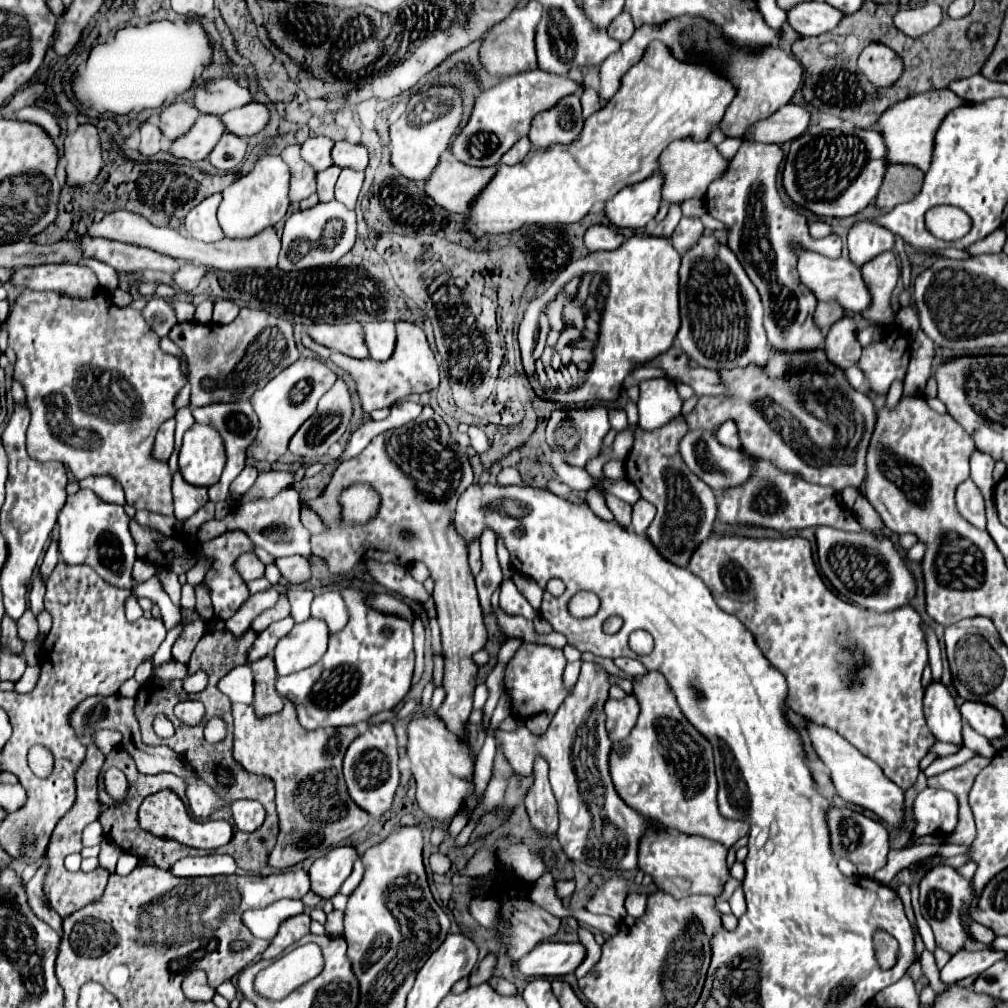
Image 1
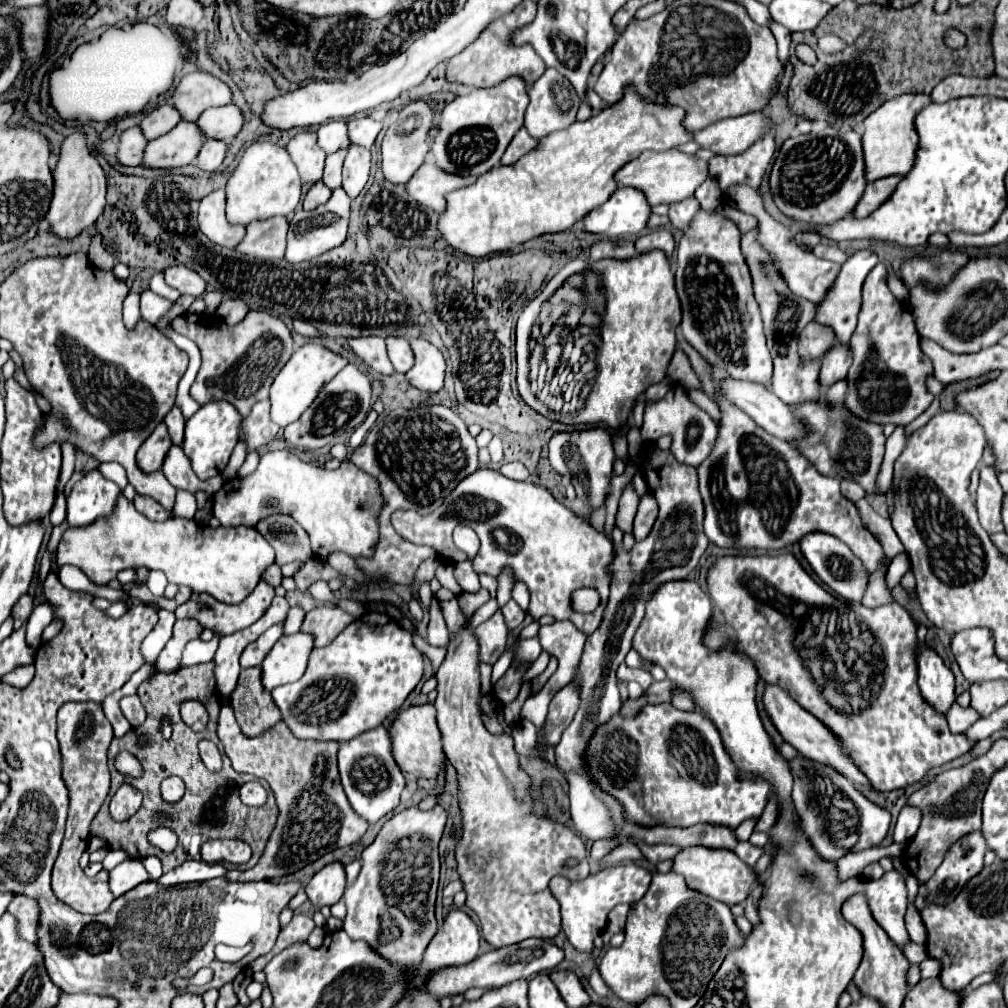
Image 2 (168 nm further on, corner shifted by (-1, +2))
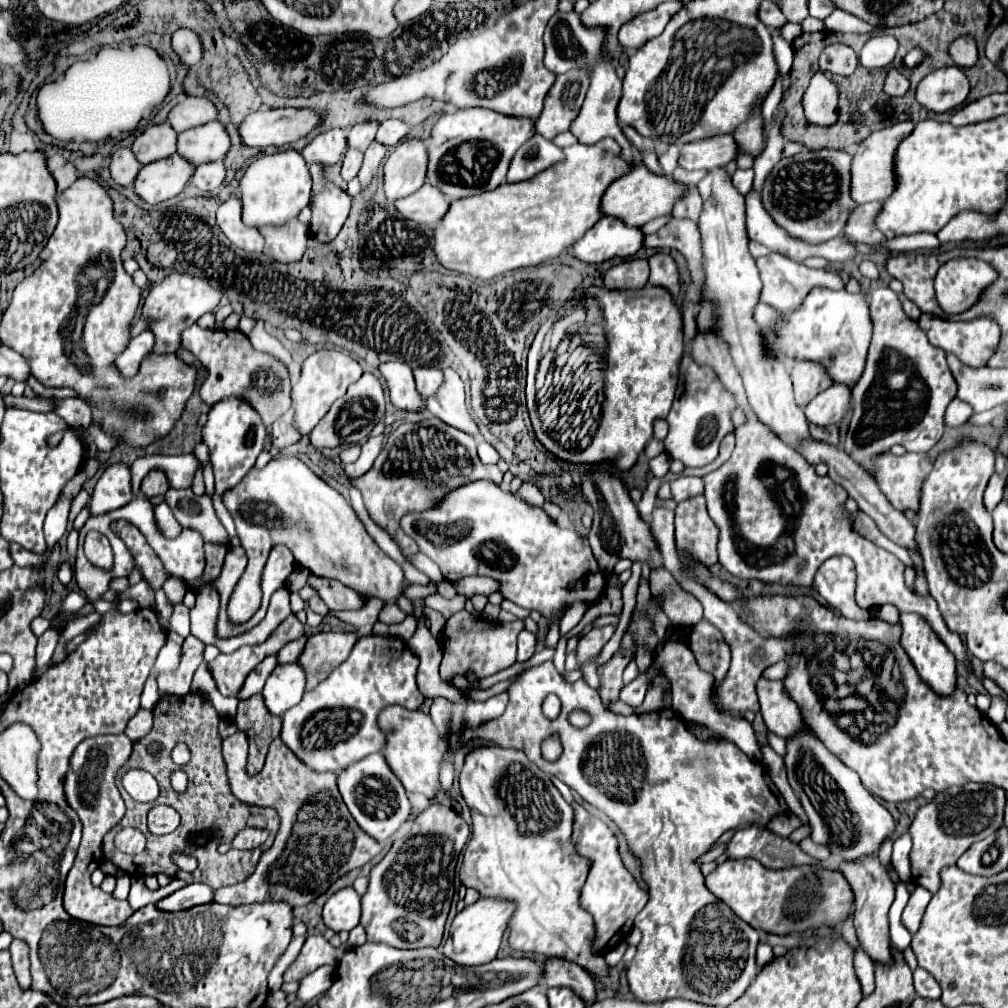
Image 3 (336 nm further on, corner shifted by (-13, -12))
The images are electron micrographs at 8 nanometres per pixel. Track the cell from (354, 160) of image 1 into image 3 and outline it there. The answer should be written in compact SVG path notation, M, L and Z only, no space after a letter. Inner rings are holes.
M385 120L379 124L377 138L385 148L393 148L401 138L405 138L409 132L409 126L401 120Z

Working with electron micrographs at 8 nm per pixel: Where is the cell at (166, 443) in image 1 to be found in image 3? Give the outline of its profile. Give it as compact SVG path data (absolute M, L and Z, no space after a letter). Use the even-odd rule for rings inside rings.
M151 470L143 482L141 482L141 492L151 498L151 496L161 496L169 490L169 480L165 478L165 472L161 470Z

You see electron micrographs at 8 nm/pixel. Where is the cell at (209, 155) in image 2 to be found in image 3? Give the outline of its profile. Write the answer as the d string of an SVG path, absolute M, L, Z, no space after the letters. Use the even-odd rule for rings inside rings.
M221 160L197 166L193 176L193 184L205 192L213 192L223 184L223 180L225 180L225 164Z

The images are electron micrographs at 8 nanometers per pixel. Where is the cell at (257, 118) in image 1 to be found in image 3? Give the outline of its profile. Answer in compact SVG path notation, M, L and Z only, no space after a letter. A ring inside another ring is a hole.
M215 120L179 134L177 154L193 164L205 164L213 160L223 160L231 148L231 138L227 128Z

